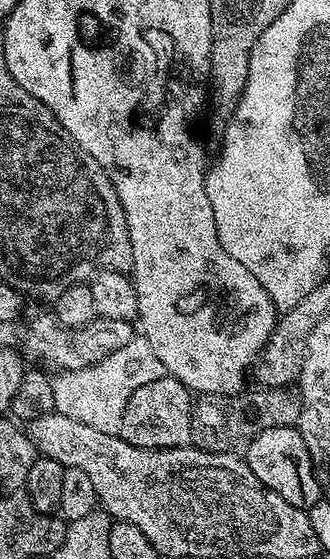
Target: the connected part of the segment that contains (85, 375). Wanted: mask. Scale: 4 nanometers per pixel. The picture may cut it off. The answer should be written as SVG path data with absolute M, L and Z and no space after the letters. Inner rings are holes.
M136 337L129 341L129 345L117 349L117 353L109 353L109 357L97 361L92 367L56 374L53 379L55 411L73 417L73 421L85 421L85 425L93 425L93 429L101 429L101 433L118 435L121 413L128 397L141 389L141 385L149 385L149 381L157 381L164 375L161 361L157 361L147 340Z

